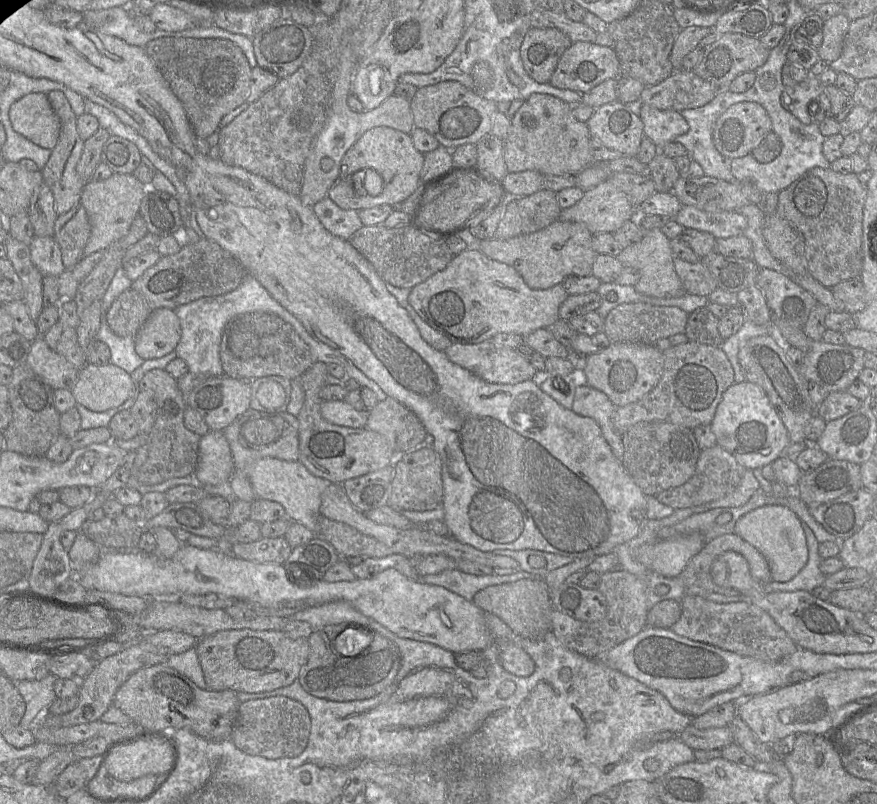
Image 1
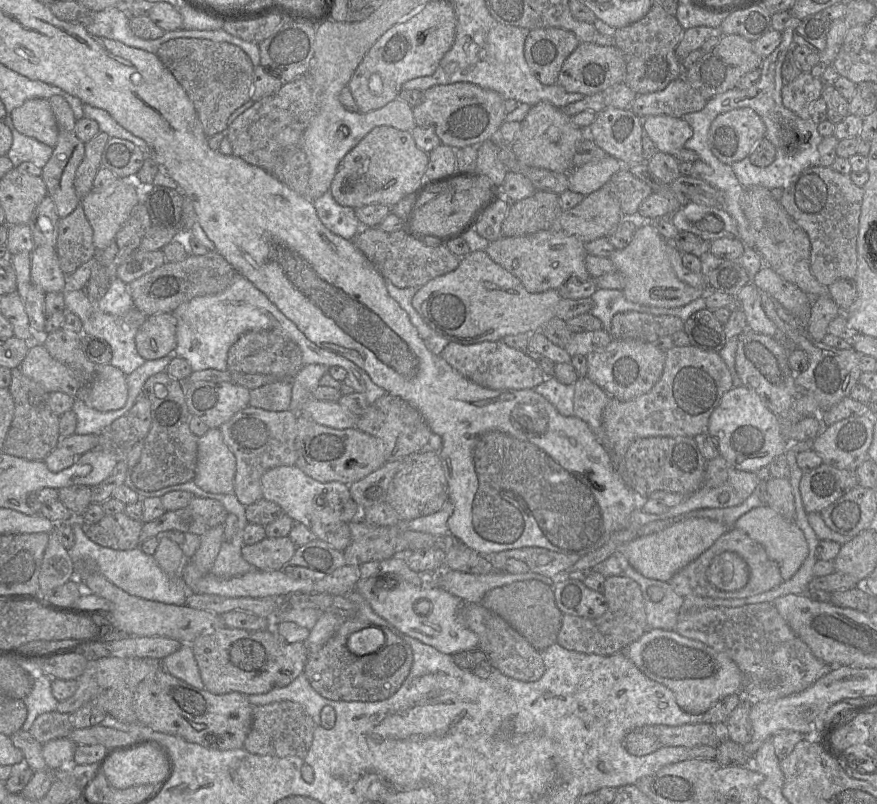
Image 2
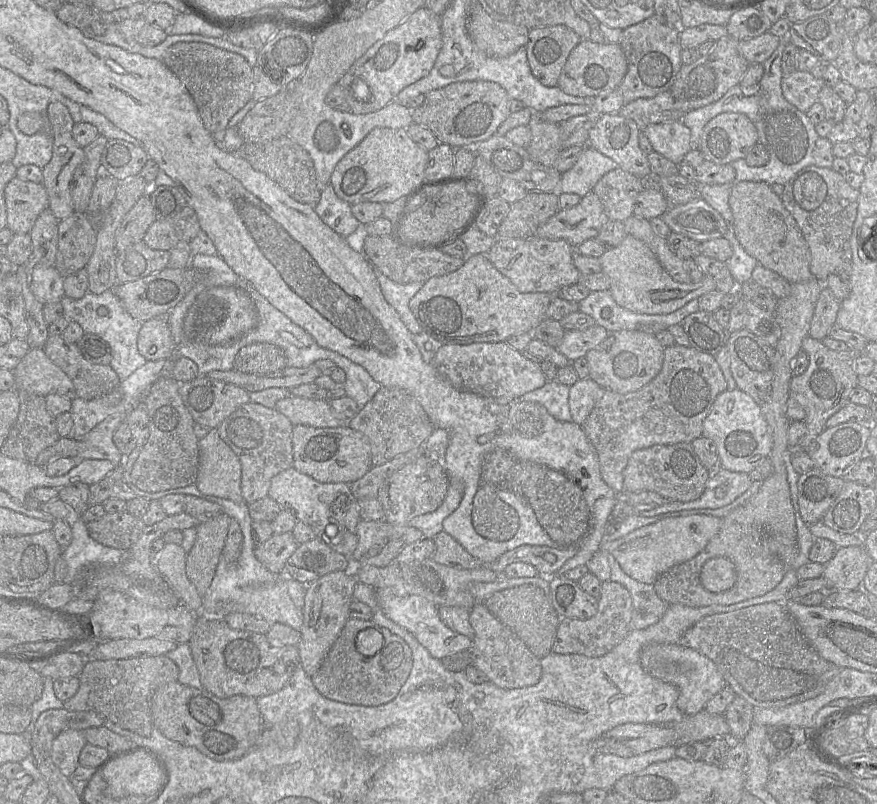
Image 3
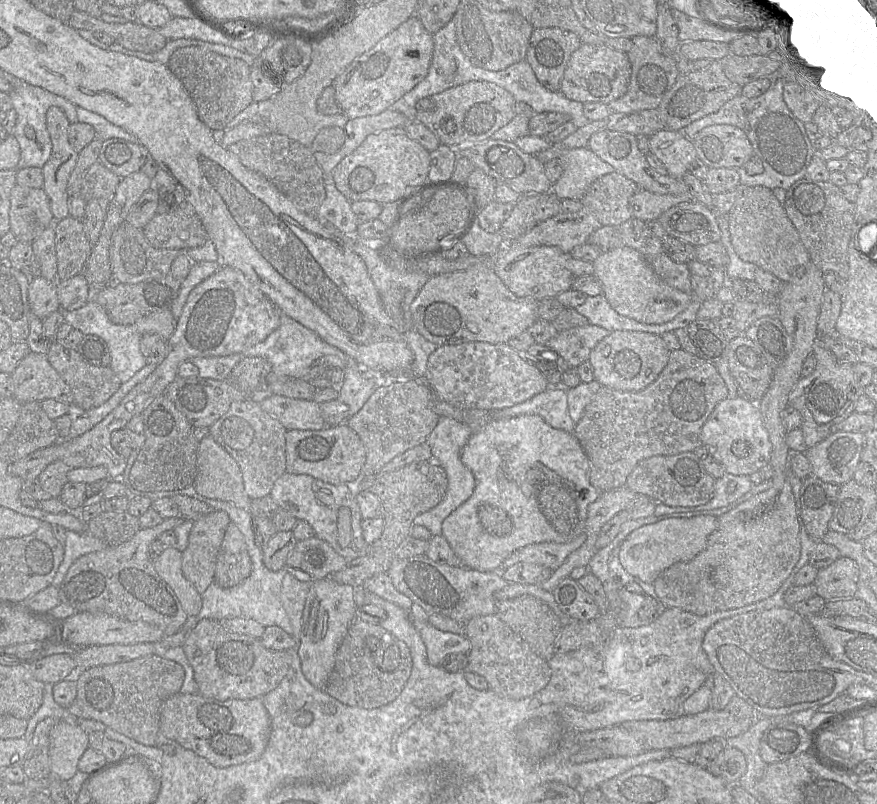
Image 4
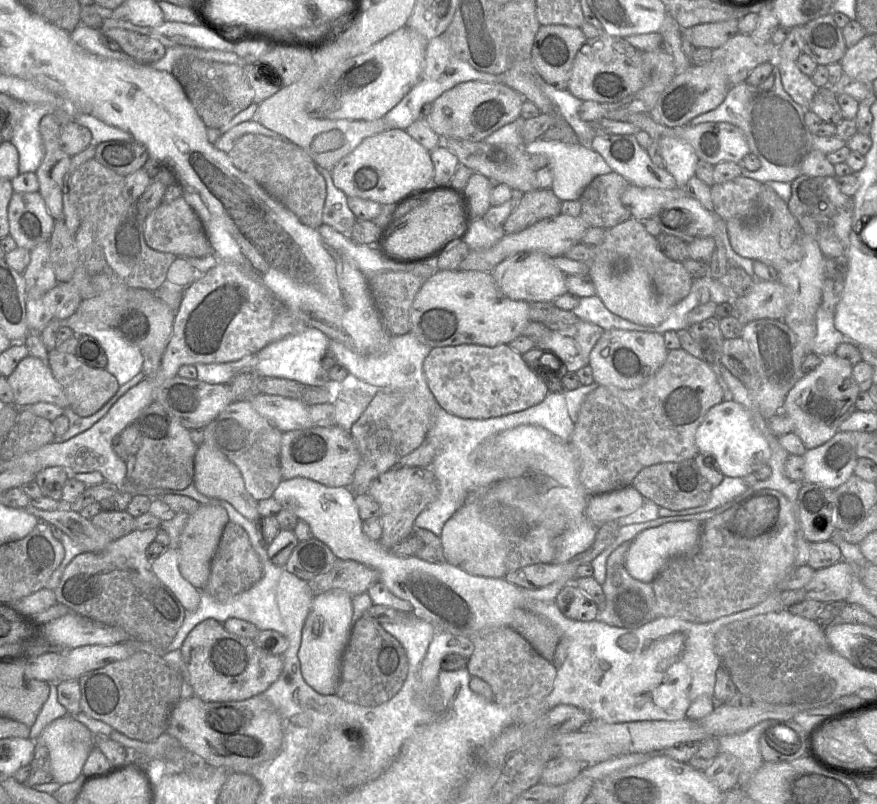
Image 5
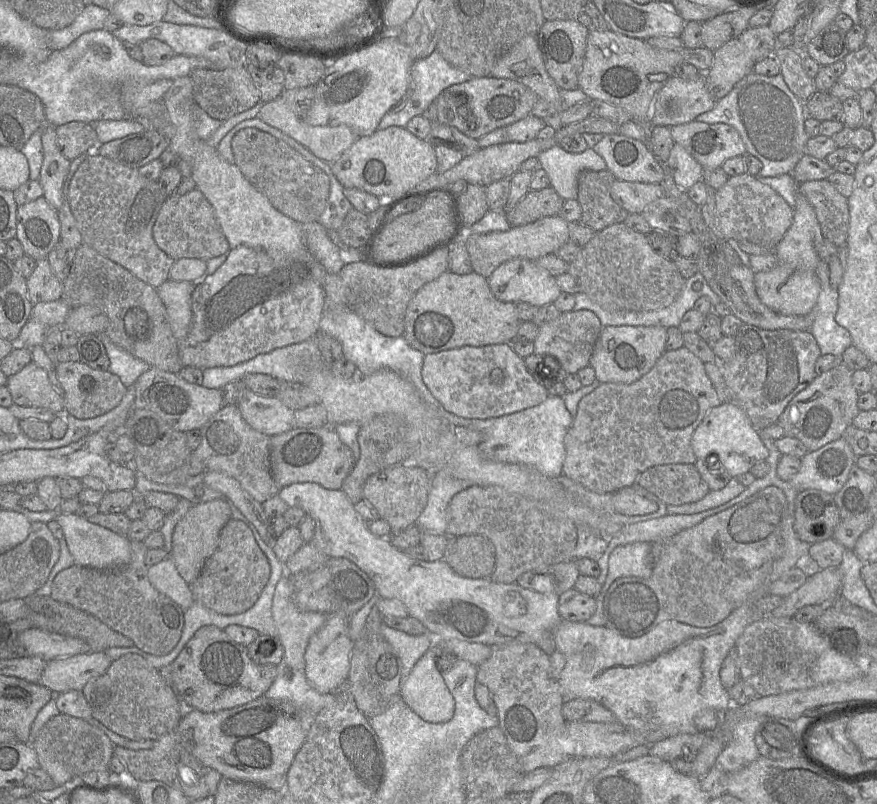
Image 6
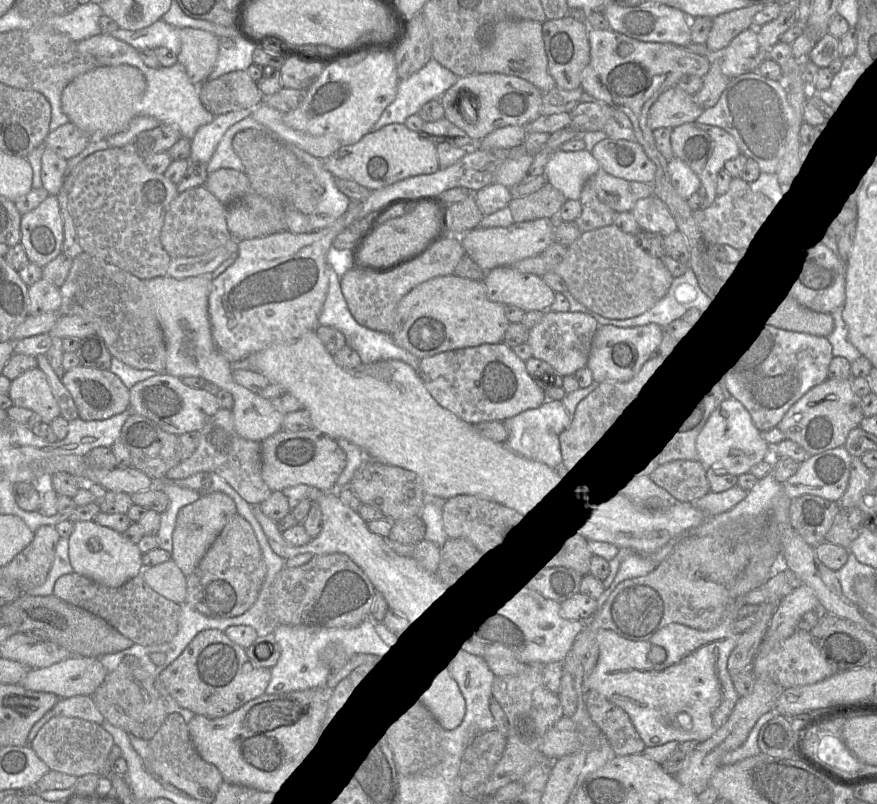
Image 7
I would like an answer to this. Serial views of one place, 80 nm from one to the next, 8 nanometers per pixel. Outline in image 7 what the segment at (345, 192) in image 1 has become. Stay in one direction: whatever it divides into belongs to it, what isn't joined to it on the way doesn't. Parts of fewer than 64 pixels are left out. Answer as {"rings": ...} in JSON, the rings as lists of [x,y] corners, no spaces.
{"rings":[[[399,123],[371,131],[357,143],[342,146],[332,155],[320,159],[323,159],[325,169],[336,178],[355,181],[369,190],[383,188],[409,177],[433,174],[440,168],[437,144]]]}

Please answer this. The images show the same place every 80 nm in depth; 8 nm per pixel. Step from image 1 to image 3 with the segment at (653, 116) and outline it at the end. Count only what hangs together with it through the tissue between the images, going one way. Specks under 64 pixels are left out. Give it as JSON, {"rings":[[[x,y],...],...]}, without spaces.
{"rings":[[[670,121],[647,125],[642,129],[653,150],[672,162],[679,164],[692,149],[691,132],[682,121]]]}

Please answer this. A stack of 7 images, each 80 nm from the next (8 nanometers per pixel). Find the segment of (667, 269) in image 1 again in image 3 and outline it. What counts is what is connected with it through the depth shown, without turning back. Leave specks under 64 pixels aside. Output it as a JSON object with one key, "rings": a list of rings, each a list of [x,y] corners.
{"rings":[[[627,235],[616,247],[608,248],[599,257],[602,272],[610,280],[610,292],[615,302],[638,314],[669,314],[693,299],[716,291],[712,277],[704,276],[698,282],[679,283],[661,266],[652,250],[641,240]]]}

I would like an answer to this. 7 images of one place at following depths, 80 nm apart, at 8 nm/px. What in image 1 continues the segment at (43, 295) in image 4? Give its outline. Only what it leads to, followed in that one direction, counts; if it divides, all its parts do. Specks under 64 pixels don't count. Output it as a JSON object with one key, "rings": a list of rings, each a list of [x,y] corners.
{"rings":[[[34,236],[29,247],[31,260],[42,276],[58,278],[66,270],[60,246],[54,237]]]}

